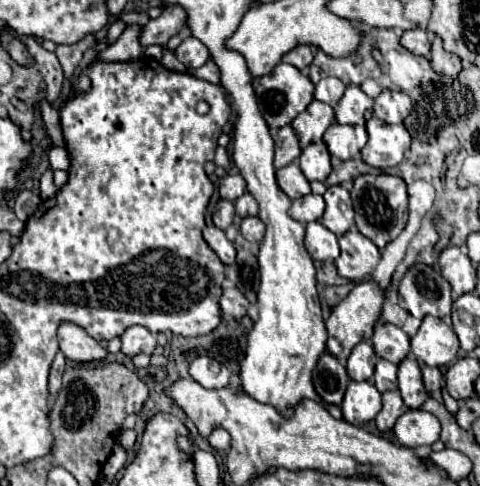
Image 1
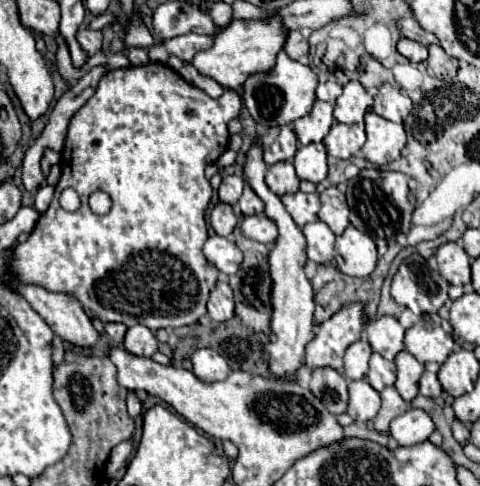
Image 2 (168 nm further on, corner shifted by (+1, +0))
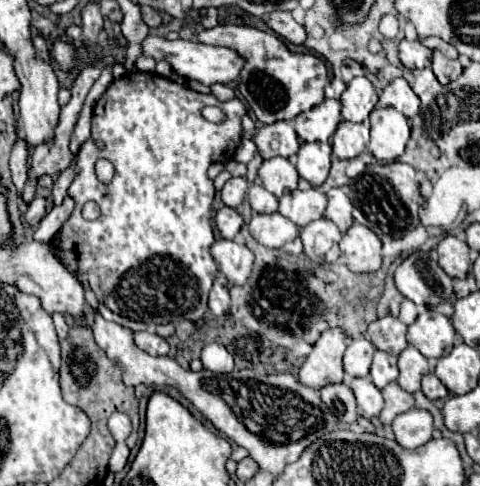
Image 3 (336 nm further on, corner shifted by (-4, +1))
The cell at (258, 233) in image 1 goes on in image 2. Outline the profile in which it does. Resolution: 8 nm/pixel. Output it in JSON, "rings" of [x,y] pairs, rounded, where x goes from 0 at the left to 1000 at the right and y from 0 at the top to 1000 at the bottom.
{"rings":[[[531,440],[531,444],[515,444],[502,461],[502,477],[519,490],[519,494],[531,494],[531,498],[544,498],[544,502],[560,502],[560,498],[573,498],[581,477],[577,477],[577,465],[569,453],[560,453],[552,440]]]}

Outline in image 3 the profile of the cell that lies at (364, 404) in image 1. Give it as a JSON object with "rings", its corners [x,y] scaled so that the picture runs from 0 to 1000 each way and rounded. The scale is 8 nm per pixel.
{"rings":[[[750,776],[750,780],[733,780],[729,784],[729,800],[742,813],[742,829],[746,829],[746,854],[775,862],[783,858],[796,837],[800,837],[800,821],[792,800],[775,788],[771,776]]]}

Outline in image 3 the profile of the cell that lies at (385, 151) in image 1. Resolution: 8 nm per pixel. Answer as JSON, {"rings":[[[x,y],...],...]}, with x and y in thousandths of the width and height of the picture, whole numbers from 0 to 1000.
{"rings":[[[783,220],[771,233],[767,311],[788,331],[825,331],[854,286],[850,245],[817,220]]]}

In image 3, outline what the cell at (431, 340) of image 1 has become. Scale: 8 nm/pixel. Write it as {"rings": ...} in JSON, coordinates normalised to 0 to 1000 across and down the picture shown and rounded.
{"rings":[[[883,636],[879,648],[850,673],[850,706],[863,710],[883,735],[917,739],[946,710],[942,660],[900,636]]]}

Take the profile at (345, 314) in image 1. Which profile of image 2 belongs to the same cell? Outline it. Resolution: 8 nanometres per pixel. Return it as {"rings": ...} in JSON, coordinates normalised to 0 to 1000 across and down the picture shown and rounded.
{"rings":[[[752,626],[710,634],[681,663],[656,671],[656,695],[640,708],[635,749],[644,757],[698,757],[715,765],[715,728],[727,708],[752,695],[760,650]]]}

